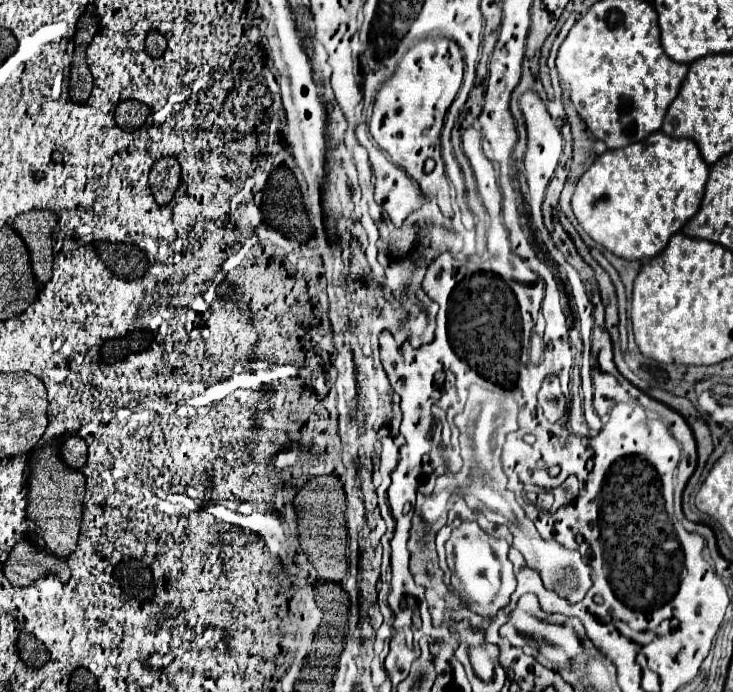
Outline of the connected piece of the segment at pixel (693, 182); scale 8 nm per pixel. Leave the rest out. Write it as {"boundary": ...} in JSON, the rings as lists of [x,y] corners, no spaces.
{"boundary":[[[654,132],[644,144],[598,156],[576,184],[572,210],[584,232],[612,254],[626,260],[652,258],[698,212],[709,168],[692,140]]]}

